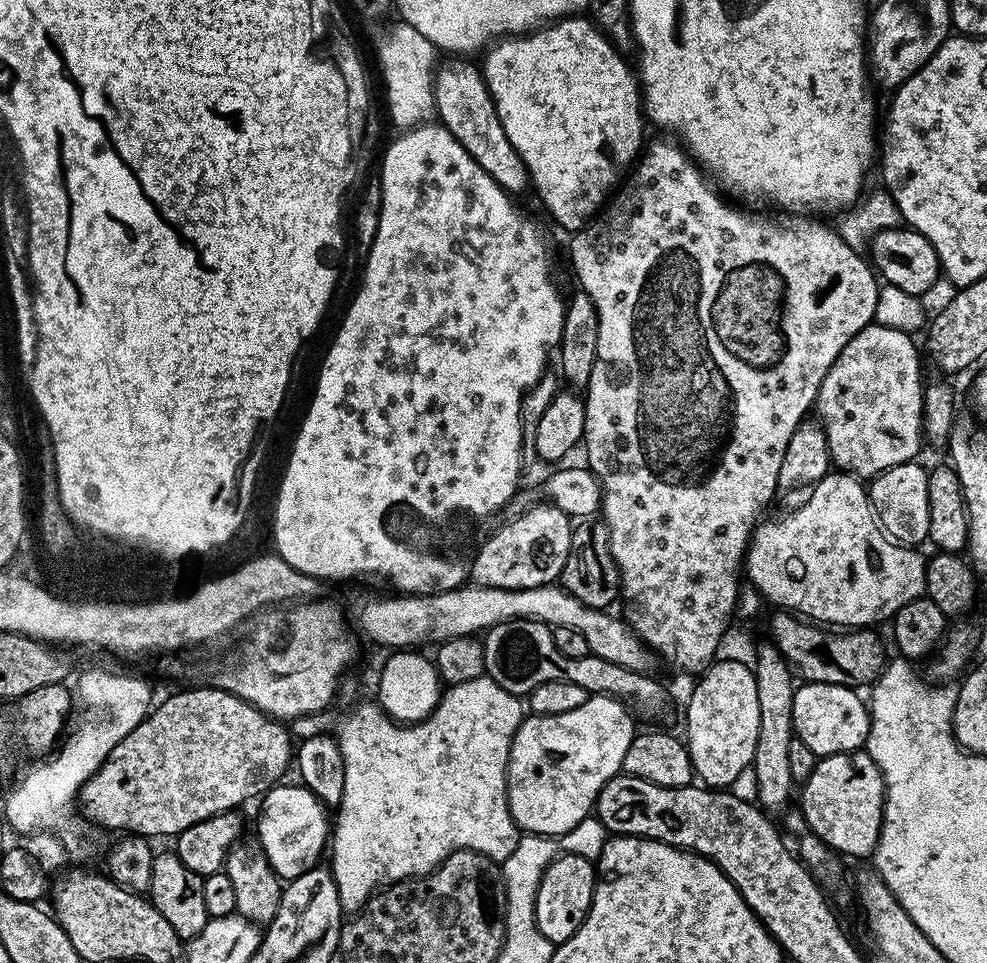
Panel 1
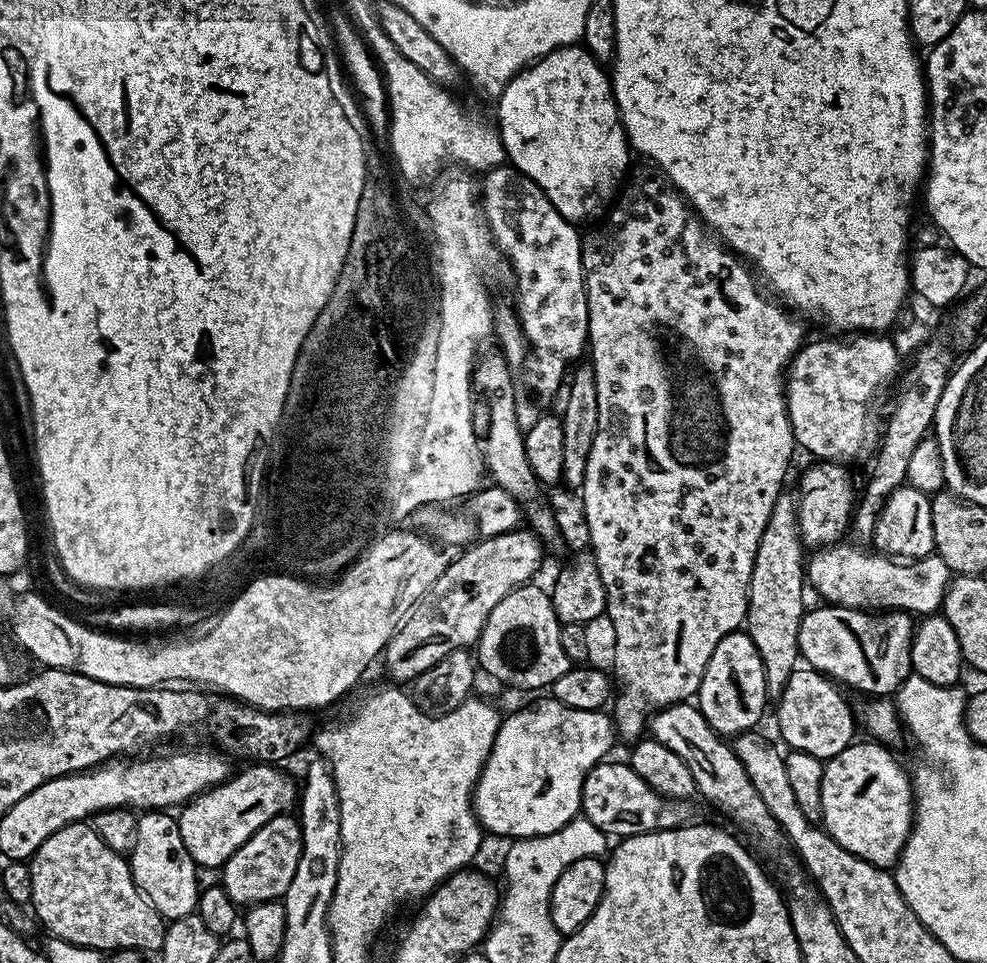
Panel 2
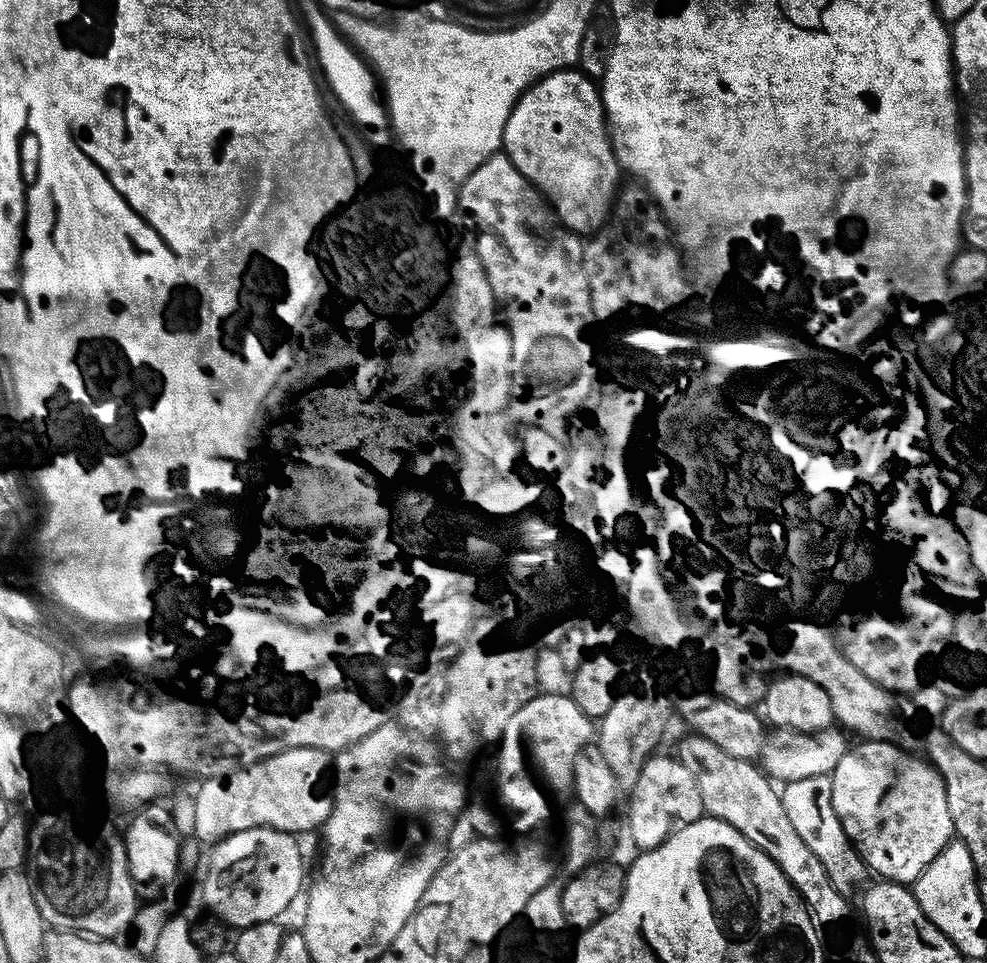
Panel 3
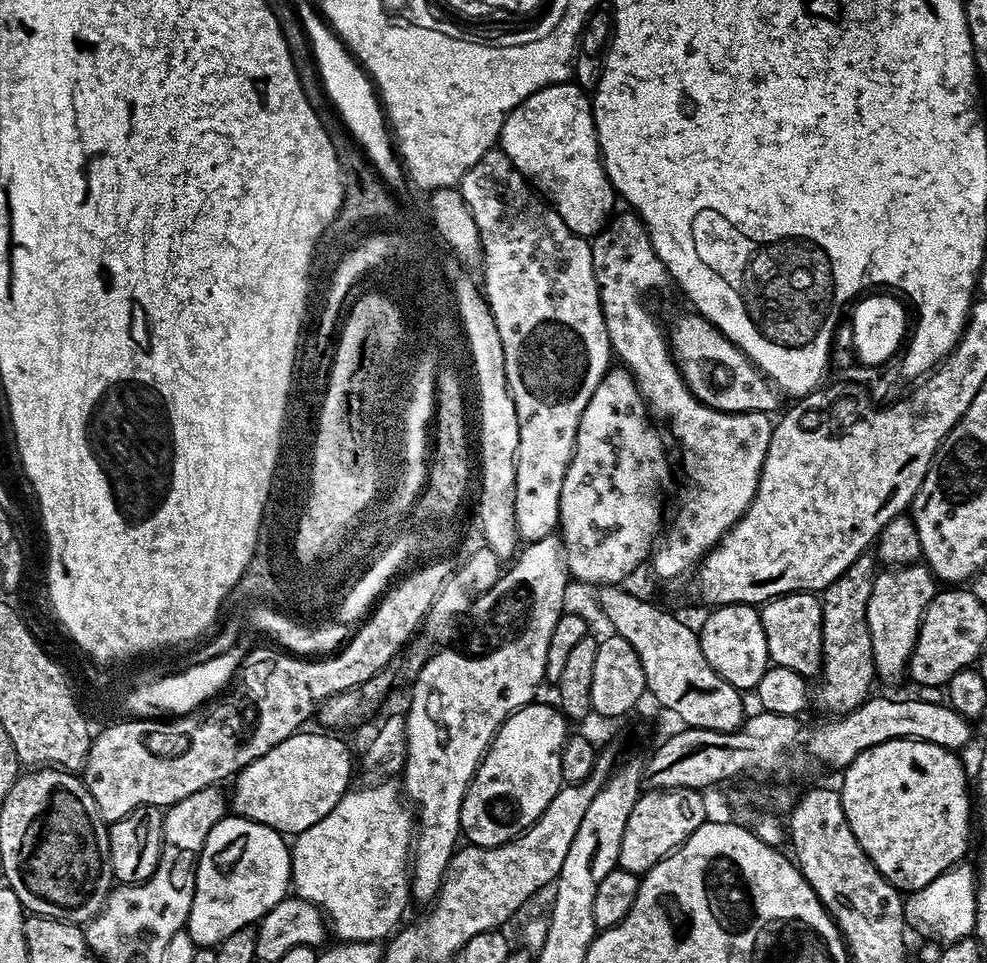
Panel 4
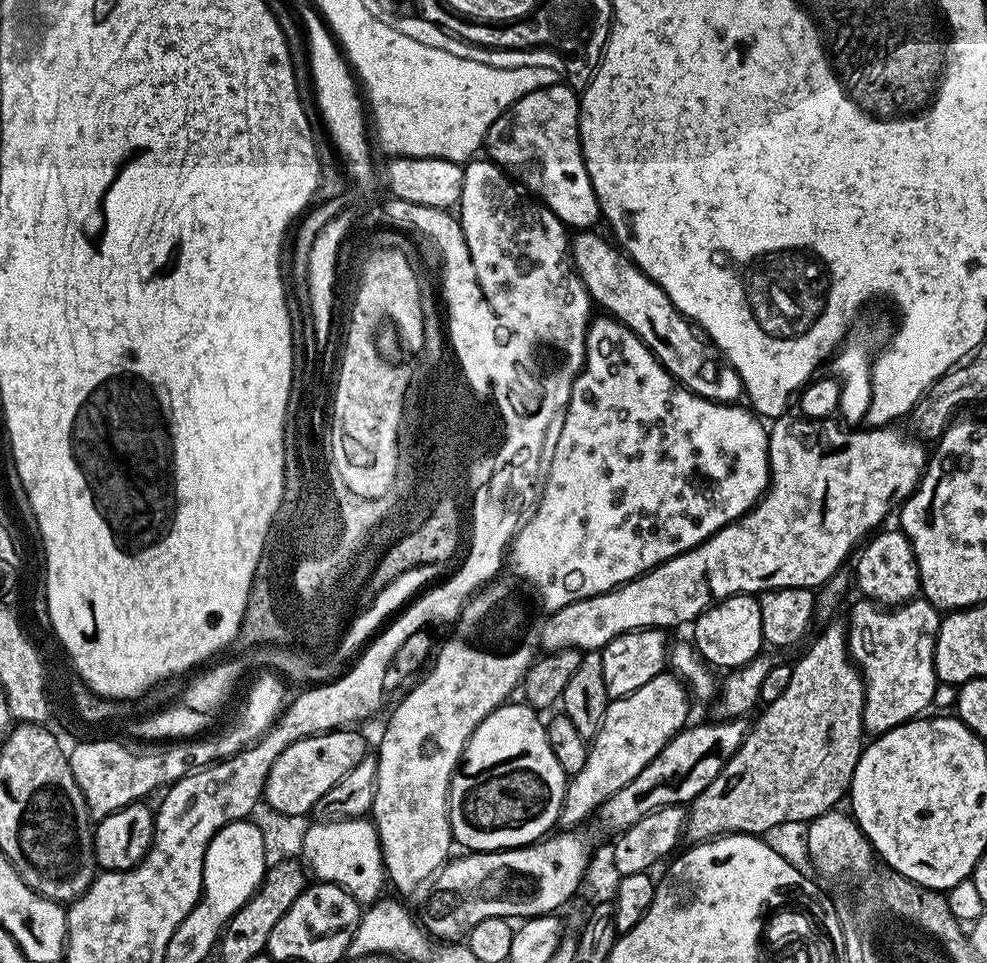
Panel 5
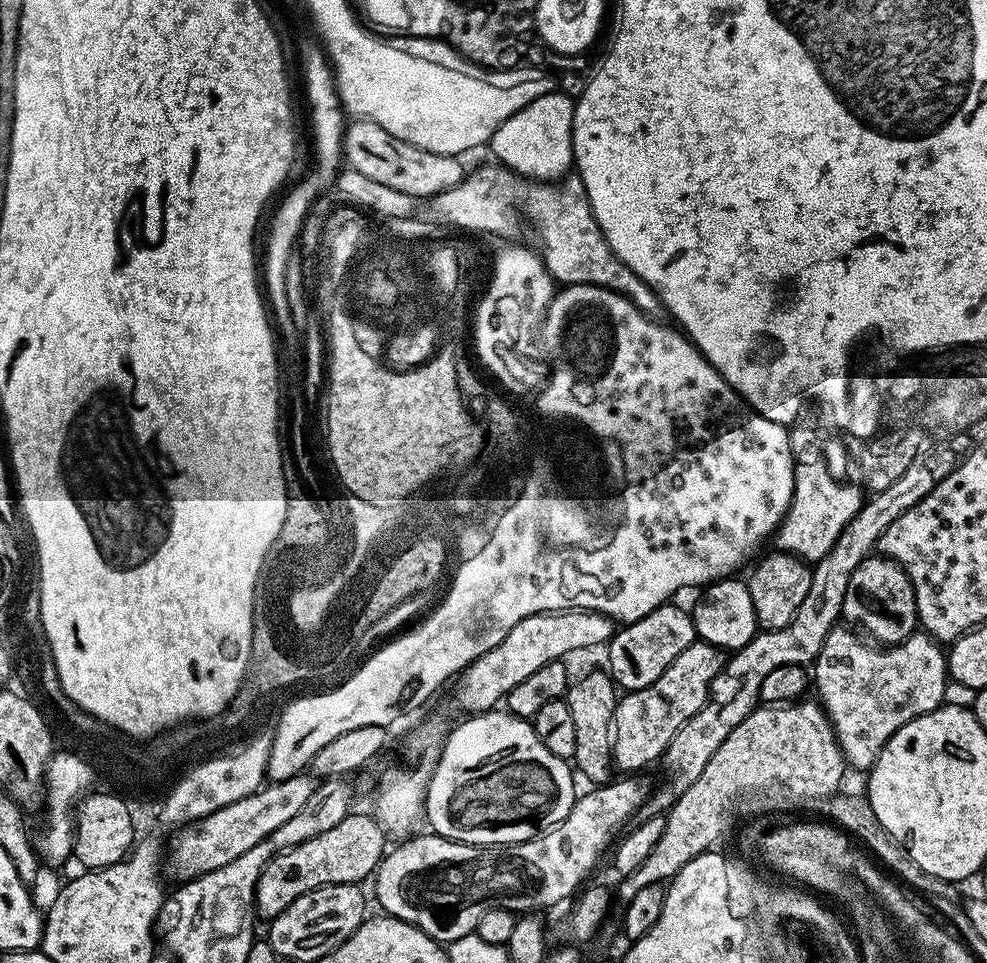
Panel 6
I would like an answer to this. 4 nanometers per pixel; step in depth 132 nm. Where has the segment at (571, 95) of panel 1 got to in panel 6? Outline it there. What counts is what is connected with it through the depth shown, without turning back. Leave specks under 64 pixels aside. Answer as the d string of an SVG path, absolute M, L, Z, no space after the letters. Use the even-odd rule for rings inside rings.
M559 90L542 98L534 98L530 106L522 106L518 114L510 114L498 130L494 130L490 149L503 167L509 168L527 180L555 182L569 175L573 167L572 123L576 105L573 97Z

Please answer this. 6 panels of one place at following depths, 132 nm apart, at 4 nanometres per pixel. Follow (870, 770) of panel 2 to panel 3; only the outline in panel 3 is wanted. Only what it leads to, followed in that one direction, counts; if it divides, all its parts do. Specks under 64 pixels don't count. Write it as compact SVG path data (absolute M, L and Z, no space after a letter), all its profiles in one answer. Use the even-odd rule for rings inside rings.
M864 740L860 745L849 747L848 753L842 758L842 762L838 762L838 766L832 771L831 780L833 782L833 806L837 811L840 819L842 830L848 835L851 844L859 852L861 859L877 877L885 880L893 880L895 884L903 884L905 886L915 885L916 879L922 874L922 870L926 870L926 866L930 866L930 862L934 862L934 858L938 856L947 844L952 843L954 833L952 831L952 823L950 822L950 810L946 810L946 792L944 790L943 780L937 774L935 768L928 763L927 760L919 755L913 754L903 748L898 748L894 744L888 743L887 740Z

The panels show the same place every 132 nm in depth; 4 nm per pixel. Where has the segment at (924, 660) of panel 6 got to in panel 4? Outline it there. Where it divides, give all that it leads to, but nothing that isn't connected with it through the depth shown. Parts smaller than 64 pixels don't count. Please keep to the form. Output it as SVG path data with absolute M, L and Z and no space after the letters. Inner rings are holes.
M917 562L905 564L902 568L885 567L877 571L874 590L870 590L870 606L866 606L866 622L870 626L870 642L874 654L877 677L892 684L895 680L905 679L908 659L918 638L926 606L938 591L938 581L927 564Z

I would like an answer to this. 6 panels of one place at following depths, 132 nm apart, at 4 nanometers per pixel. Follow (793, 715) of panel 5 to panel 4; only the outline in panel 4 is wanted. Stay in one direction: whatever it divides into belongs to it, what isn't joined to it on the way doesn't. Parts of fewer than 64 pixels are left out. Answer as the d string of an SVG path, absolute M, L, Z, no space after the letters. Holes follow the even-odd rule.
M871 551L863 552L858 558L854 558L854 562L850 562L850 566L846 566L846 570L834 582L830 582L830 586L825 588L820 596L820 609L822 610L822 658L820 659L820 675L818 683L814 688L814 700L821 704L826 711L832 712L828 714L847 714L853 712L859 704L869 699L870 693L873 691L872 680L877 679L876 667L874 666L874 654L872 653L872 643L870 642L870 626L866 622L866 606L870 606L870 590L874 590L874 578L878 571L878 561Z

